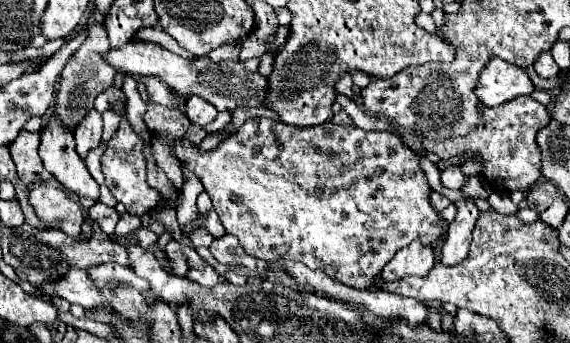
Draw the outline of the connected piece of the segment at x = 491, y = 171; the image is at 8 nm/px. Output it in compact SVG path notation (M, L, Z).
M529 95L517 97L499 107L483 109L483 123L465 137L453 137L447 141L429 141L421 139L423 147L429 153L437 153L441 159L449 159L463 151L477 151L485 163L485 179L493 189L499 191L529 191L541 179L541 151L535 141L535 133L551 121L551 115L545 105L535 101Z

